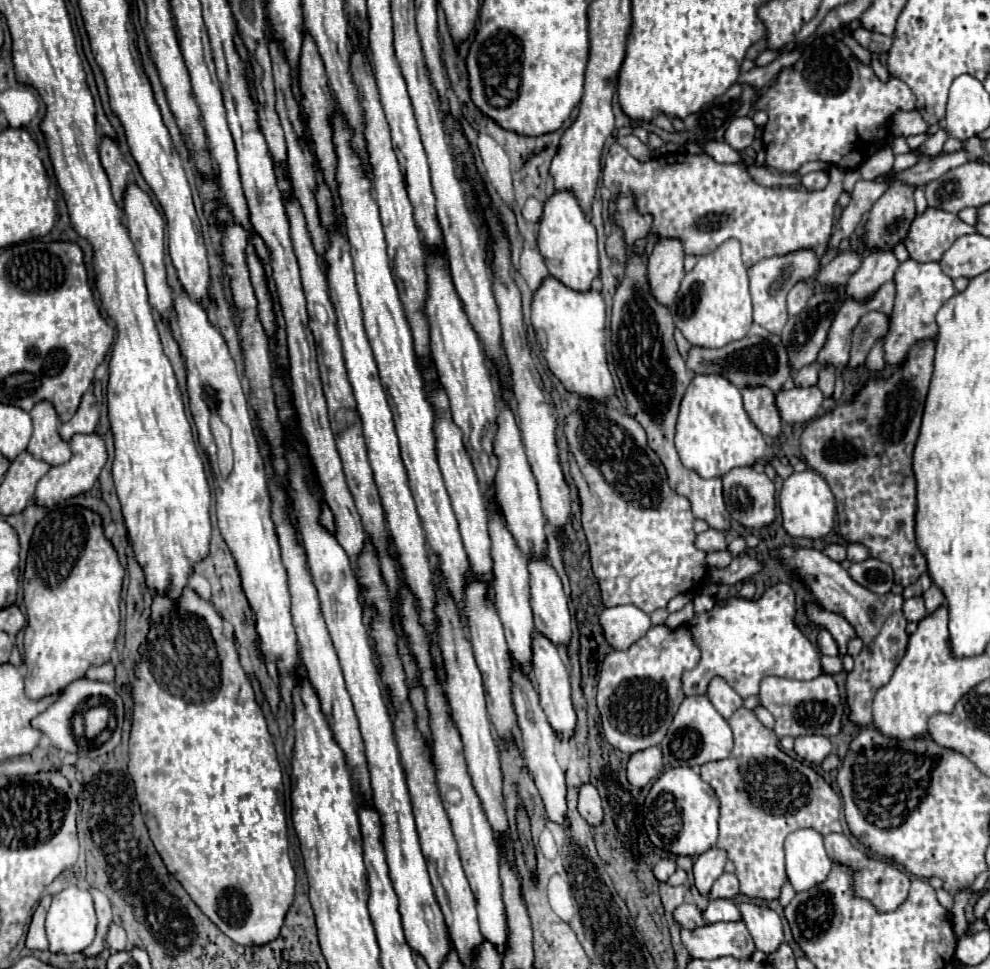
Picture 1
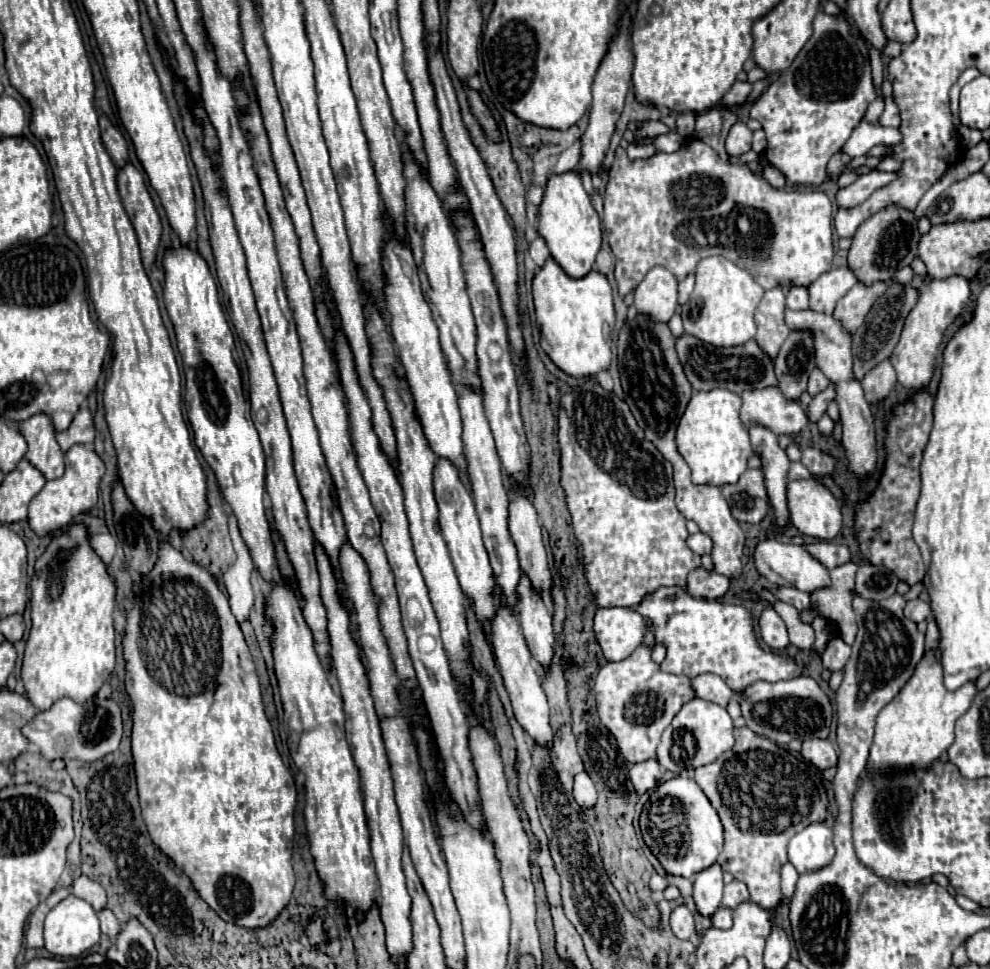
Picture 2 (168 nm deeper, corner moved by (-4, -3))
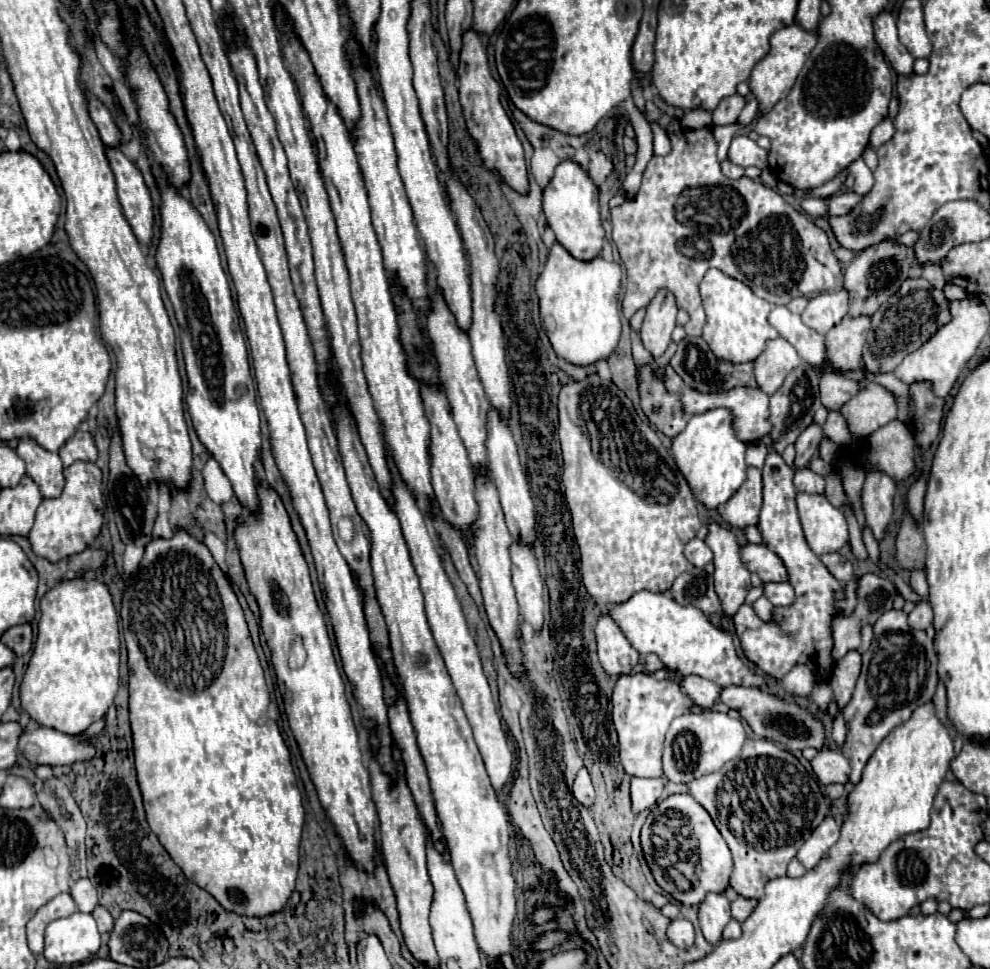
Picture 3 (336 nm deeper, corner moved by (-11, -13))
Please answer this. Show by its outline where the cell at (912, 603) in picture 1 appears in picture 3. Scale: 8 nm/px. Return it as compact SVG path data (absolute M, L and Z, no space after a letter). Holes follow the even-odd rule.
M918 601L914 611L908 615L908 625L912 629L928 629L932 625L932 607L928 601Z

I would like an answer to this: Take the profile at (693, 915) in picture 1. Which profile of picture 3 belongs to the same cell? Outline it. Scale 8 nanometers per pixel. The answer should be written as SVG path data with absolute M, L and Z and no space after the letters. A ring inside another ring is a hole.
M678 917L678 919L670 921L666 935L668 935L670 943L674 943L680 949L688 949L694 945L694 927L688 919Z

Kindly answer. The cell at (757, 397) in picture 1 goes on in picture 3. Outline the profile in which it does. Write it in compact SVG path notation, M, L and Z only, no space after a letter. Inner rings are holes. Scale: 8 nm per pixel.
M768 453L764 463L764 503L758 529L762 533L764 545L774 551L788 569L788 583L792 585L796 599L792 605L774 607L770 621L758 619L750 605L742 605L734 615L734 627L746 659L766 675L782 679L792 667L808 665L816 681L826 681L834 669L832 619L838 615L834 593L844 591L844 585L830 575L820 557L812 553L804 539L794 501L796 489L792 485L792 477L794 469L788 467L780 455Z

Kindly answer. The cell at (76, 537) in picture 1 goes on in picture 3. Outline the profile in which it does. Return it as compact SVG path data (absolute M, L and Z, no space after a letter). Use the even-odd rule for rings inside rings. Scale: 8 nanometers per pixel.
M64 581L58 589L58 593L46 593L40 601L42 619L38 623L36 647L20 685L20 701L22 709L38 725L52 727L66 735L78 735L102 719L116 697L120 661L118 615L108 587L102 581Z

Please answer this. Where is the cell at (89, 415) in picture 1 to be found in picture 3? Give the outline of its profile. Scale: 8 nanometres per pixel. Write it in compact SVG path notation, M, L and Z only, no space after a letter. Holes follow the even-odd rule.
M80 427L80 429L64 443L64 447L60 449L60 459L62 459L64 467L72 465L74 461L94 463L96 457L98 457L96 445L94 445L94 439L92 439L92 435L88 433L86 427Z

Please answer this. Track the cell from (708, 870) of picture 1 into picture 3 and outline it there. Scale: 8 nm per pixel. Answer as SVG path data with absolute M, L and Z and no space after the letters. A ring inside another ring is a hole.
M708 895L698 907L700 929L710 945L716 945L722 939L722 931L730 921L730 901L726 895Z

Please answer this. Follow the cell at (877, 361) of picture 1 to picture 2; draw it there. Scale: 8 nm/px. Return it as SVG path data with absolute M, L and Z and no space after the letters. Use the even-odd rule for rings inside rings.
M889 359L877 363L861 381L861 387L865 391L865 399L871 403L877 403L881 399L885 399L889 395L889 391L893 389L897 377L895 377L895 369L891 365Z

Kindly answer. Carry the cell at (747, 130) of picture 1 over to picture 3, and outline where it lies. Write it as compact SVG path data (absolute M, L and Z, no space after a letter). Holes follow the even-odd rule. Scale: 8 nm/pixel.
M736 135L732 139L732 145L728 149L728 159L734 165L740 167L758 167L758 169L766 169L768 167L768 151L760 149L750 137L746 135Z

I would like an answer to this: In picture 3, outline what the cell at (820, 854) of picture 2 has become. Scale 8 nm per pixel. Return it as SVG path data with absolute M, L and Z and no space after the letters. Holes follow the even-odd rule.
M826 817L810 835L810 839L800 847L798 859L806 869L812 869L824 855L826 851L836 843L840 837L840 827L832 817Z

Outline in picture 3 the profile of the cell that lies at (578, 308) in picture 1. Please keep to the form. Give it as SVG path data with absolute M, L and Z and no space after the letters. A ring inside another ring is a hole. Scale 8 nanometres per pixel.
M554 241L544 271L536 281L536 293L540 299L542 327L558 357L574 365L590 365L612 355L622 331L618 311L620 279L620 263L602 257L580 261Z

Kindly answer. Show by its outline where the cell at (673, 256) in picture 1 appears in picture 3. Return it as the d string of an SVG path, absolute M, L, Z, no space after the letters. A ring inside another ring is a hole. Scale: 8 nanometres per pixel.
M660 291L660 295L656 295L656 299L648 305L640 335L642 335L644 347L654 357L660 357L670 345L672 341L670 335L672 335L672 329L676 327L676 313L678 313L678 307L672 299L672 293L668 291Z

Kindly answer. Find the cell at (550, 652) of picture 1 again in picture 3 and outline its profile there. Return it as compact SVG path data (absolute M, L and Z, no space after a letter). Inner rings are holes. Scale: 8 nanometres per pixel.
M512 541L510 545L512 559L512 585L516 589L516 599L522 609L524 619L538 631L542 629L542 609L544 609L544 579L540 575L534 551L526 543Z

